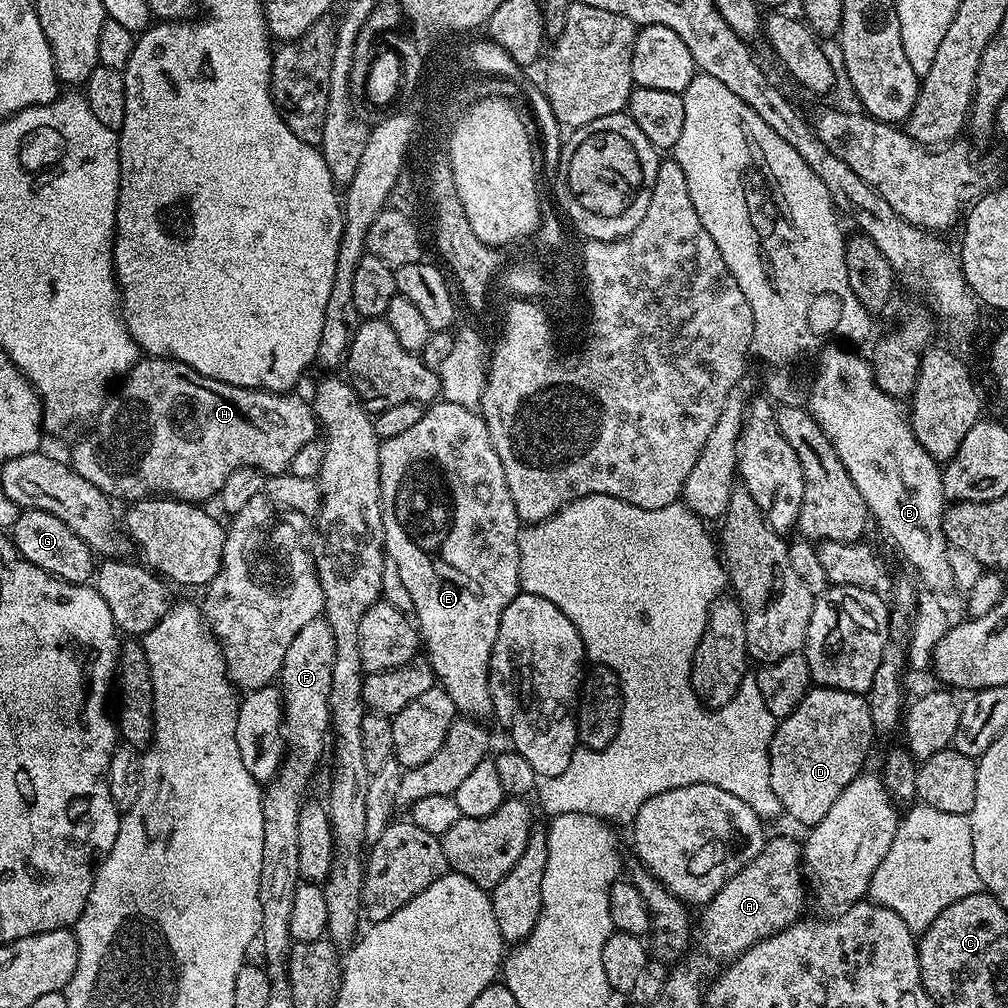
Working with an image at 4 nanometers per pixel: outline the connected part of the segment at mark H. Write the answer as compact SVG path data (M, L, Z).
M162 356L141 358L122 377L118 387L120 389L117 392L115 389L109 395L100 411L96 413L91 421L91 424L93 423L92 429L73 446L72 457L70 457L73 472L82 474L82 478L86 478L86 482L94 482L94 486L98 486L98 490L102 490L116 502L119 502L119 500L135 502L149 498L171 498L185 502L208 502L204 500L210 499L211 496L213 499L213 497L220 493L226 478L230 478L230 474L239 468L257 468L259 472L264 473L265 477L268 478L287 473L292 467L294 454L298 454L298 450L302 450L302 446L306 446L311 440L317 439L318 436L318 421L313 405L309 401L307 404L302 397L295 396L297 394L295 391L266 392L262 388L234 386L233 384L227 384L221 380L210 378L206 374L194 370L190 365L183 364L181 360L170 360Z

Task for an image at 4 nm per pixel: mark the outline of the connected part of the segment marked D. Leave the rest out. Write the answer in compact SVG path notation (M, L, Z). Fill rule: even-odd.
M813 687L802 698L802 702L798 702L795 710L777 723L776 733L770 742L770 786L781 809L805 826L822 822L830 806L834 806L838 794L842 794L842 790L846 790L846 786L850 786L850 782L854 782L854 778L865 771L864 763L868 760L872 739L874 733L870 722L870 706L861 693Z

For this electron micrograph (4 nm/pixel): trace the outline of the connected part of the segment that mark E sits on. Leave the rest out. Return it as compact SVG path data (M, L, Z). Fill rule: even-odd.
M436 402L425 407L422 418L418 418L415 426L409 426L403 434L383 441L380 446L380 501L382 502L382 522L384 523L384 551L387 559L398 565L398 574L414 601L414 620L418 625L418 635L422 641L423 651L432 666L439 687L454 702L457 713L468 718L491 717L492 691L488 685L488 663L492 657L494 638L498 638L498 626L502 622L502 610L514 602L522 589L520 586L520 533L522 521L514 510L514 498L510 498L510 486L506 486L506 474L502 470L502 462L498 458L498 450L494 450L494 442L490 438L490 430L479 411L447 402Z

